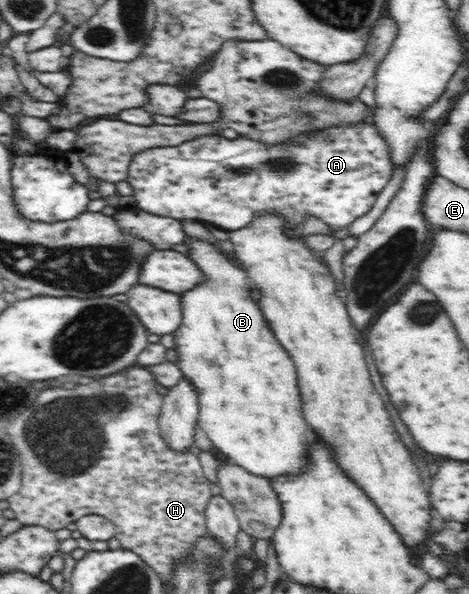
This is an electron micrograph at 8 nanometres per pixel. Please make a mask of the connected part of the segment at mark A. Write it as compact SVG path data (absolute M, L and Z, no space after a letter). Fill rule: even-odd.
M366 124L331 125L315 138L299 136L295 142L264 144L249 137L223 138L222 134L199 136L175 146L149 147L145 156L137 156L129 184L135 206L153 215L175 220L203 221L229 232L249 227L262 213L285 216L299 224L303 214L315 214L335 230L369 212L381 189L393 176L391 149L379 128Z

